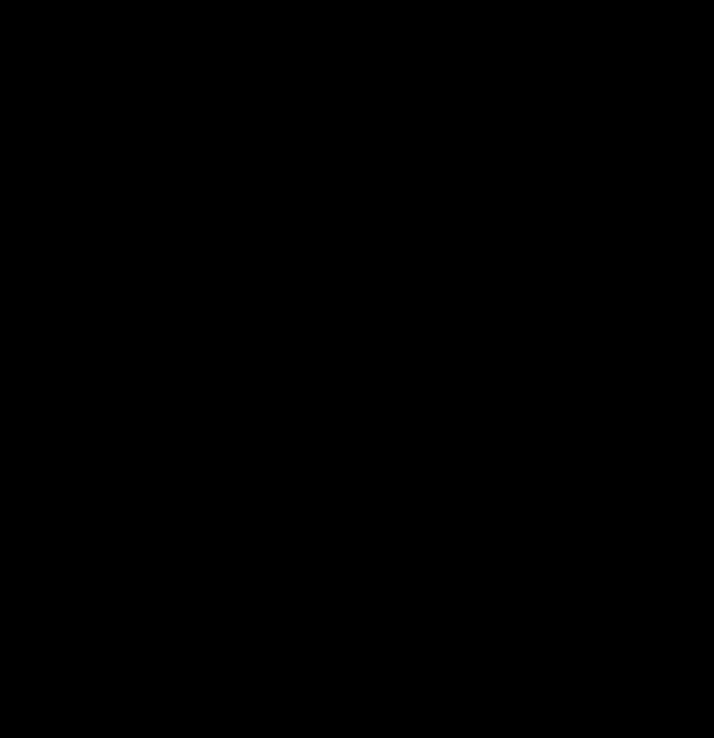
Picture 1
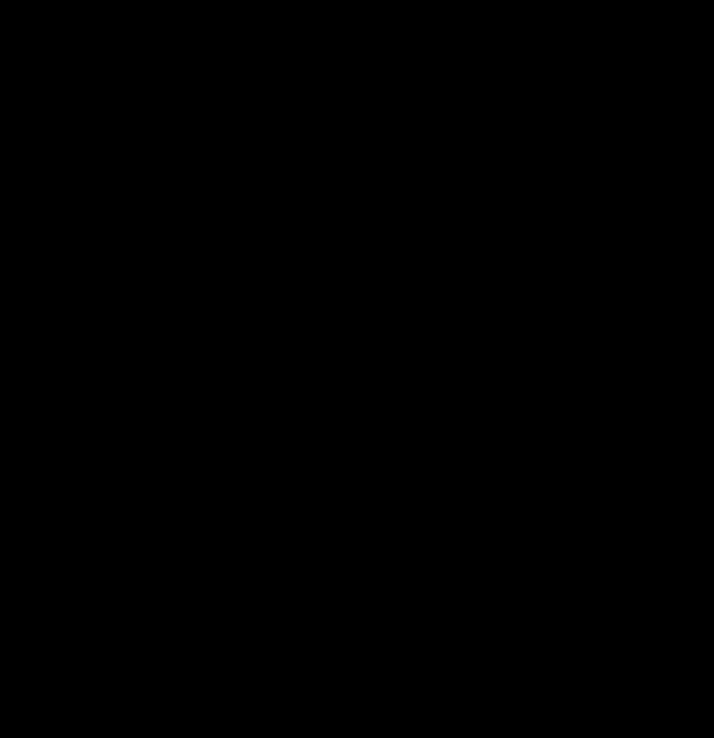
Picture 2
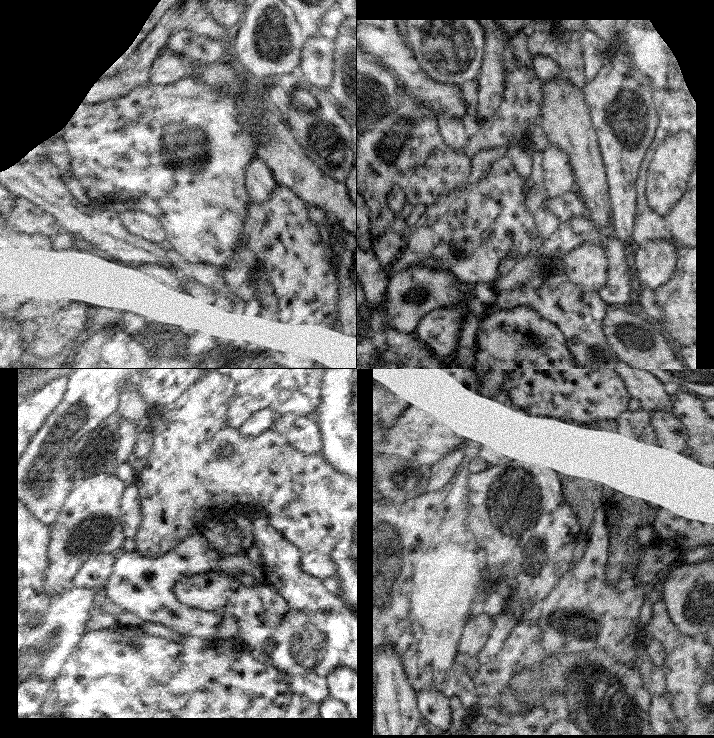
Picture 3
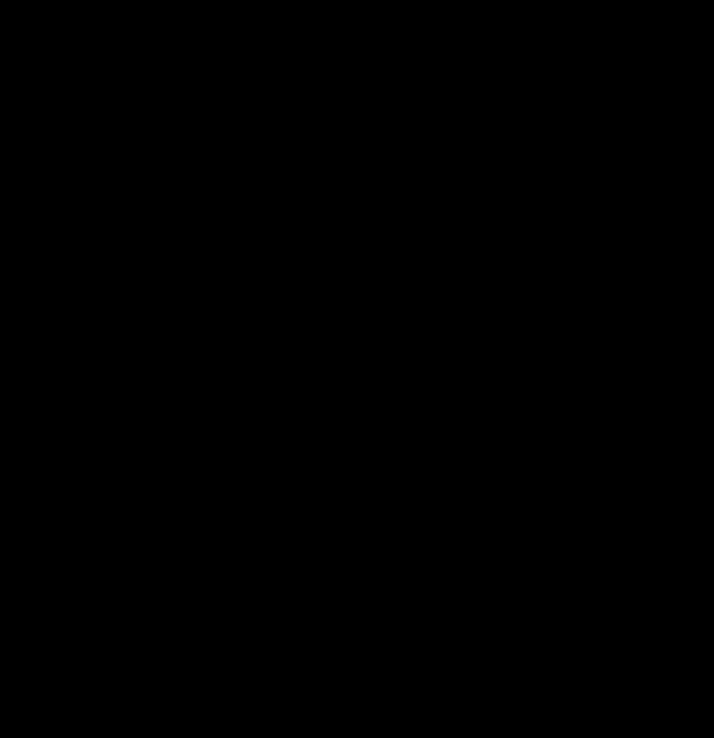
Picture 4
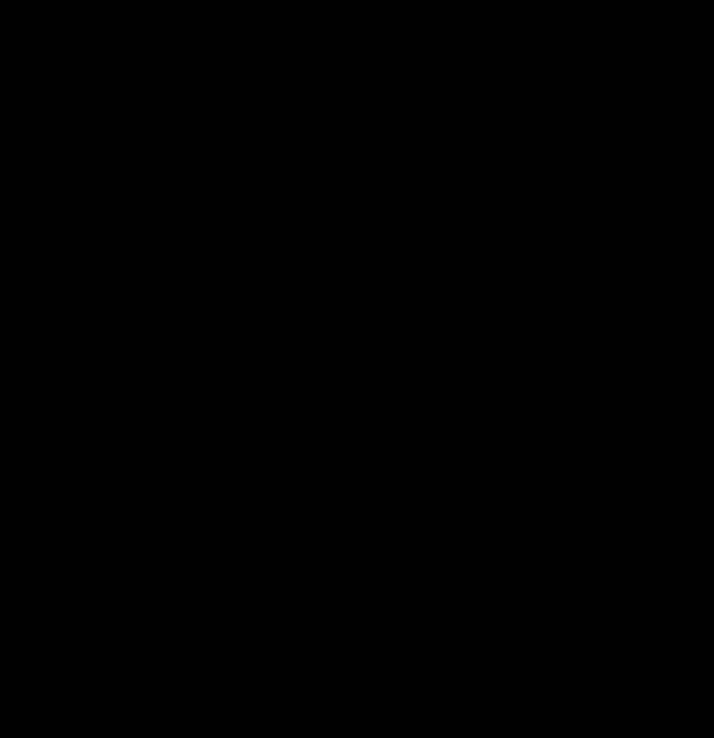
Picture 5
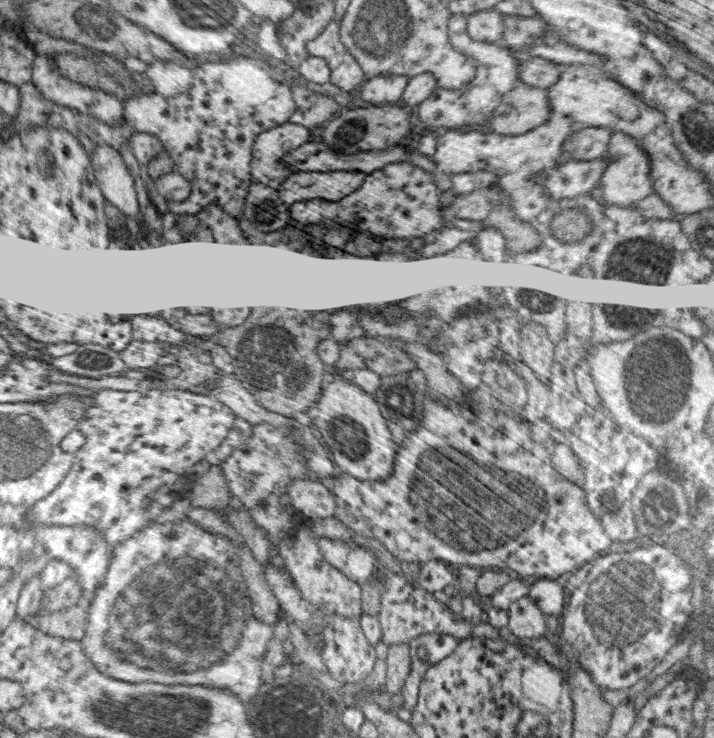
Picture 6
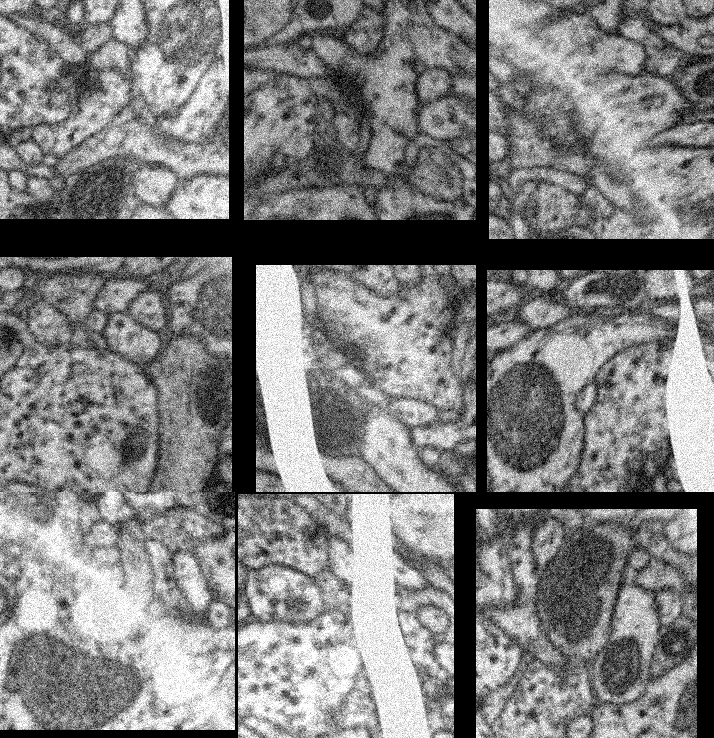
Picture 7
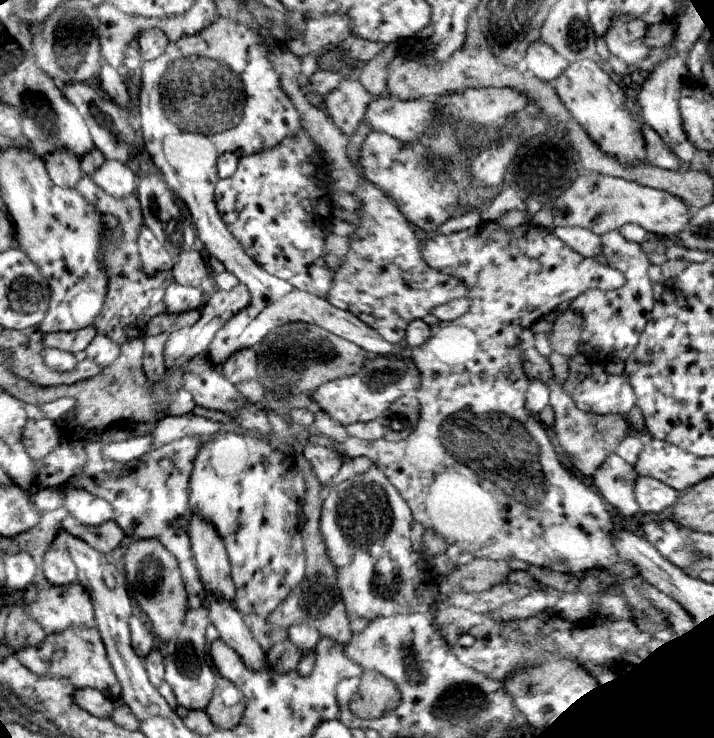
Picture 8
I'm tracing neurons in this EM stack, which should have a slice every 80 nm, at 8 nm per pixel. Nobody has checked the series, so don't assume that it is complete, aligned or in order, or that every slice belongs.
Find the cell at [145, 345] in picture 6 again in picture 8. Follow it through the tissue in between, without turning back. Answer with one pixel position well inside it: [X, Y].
[189, 268]

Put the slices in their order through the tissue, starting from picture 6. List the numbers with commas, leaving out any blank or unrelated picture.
6, 7, 8, 3

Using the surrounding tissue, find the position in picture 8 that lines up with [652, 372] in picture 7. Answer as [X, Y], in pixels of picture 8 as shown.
[248, 227]

